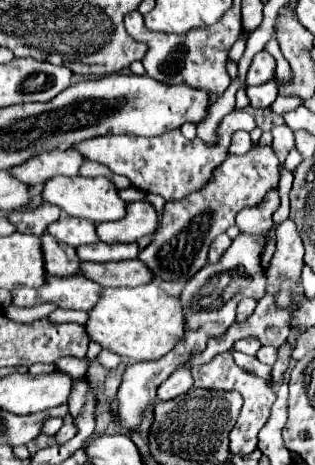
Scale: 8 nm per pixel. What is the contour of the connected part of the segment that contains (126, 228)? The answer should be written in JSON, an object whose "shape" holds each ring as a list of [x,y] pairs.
{"shape":[[[148,201],[128,205],[128,213],[120,221],[100,223],[96,233],[104,243],[136,243],[140,237],[152,235],[158,229],[160,213]]]}

